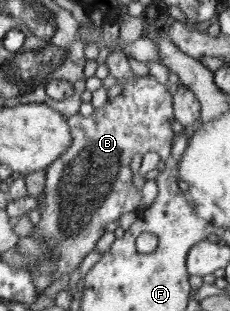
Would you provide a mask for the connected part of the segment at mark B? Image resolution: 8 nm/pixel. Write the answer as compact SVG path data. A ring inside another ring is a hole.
M112 49L105 63L108 65L110 75L115 76L117 84L125 85L124 90L115 99L108 101L89 116L83 116L79 112L69 117L69 127L72 131L73 145L62 154L58 161L46 169L46 183L43 193L38 196L41 220L36 225L36 231L30 236L22 237L16 247L21 253L34 255L38 260L48 257L55 262L56 271L54 278L60 279L64 275L69 278L74 270L84 260L87 254L92 252L98 238L104 234L104 226L108 222L119 220L126 212L132 212L140 204L140 192L132 186L132 170L130 162L138 154L143 156L146 152L156 152L160 157L168 156L172 152L174 138L177 136L172 130L172 122L175 119L173 113L173 97L166 85L156 81L156 78L138 76L124 58L120 49ZM37 237L46 237L50 241L38 243Z

